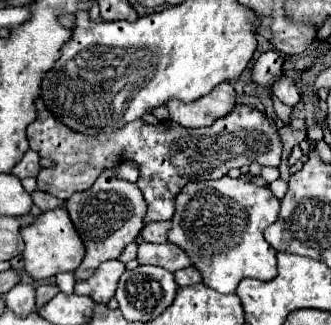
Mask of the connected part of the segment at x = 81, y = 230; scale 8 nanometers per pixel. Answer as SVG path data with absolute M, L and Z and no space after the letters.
M109 169L97 177L97 181L89 191L81 191L73 195L73 199L67 199L65 209L69 211L69 217L85 245L85 257L81 265L75 269L75 281L83 281L89 279L89 275L93 275L99 263L117 259L123 247L137 239L143 225L145 199L135 183L115 177L113 171Z

